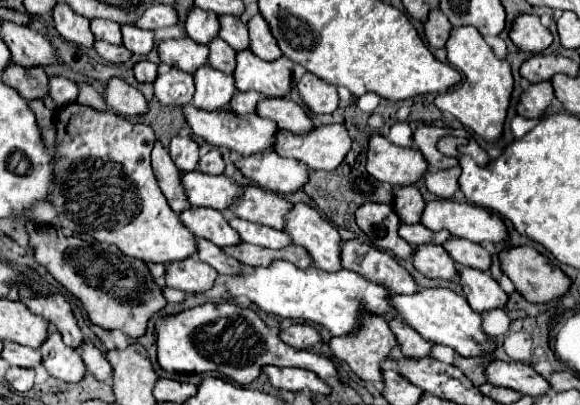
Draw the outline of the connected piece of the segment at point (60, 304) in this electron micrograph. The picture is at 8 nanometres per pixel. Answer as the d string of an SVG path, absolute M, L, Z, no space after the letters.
M19 287L21 289L21 301L37 315L45 317L47 321L53 321L53 325L59 329L63 335L65 345L77 349L83 345L85 337L81 333L81 327L73 315L71 305L61 297L61 295L51 295L51 297L39 297L33 291Z

